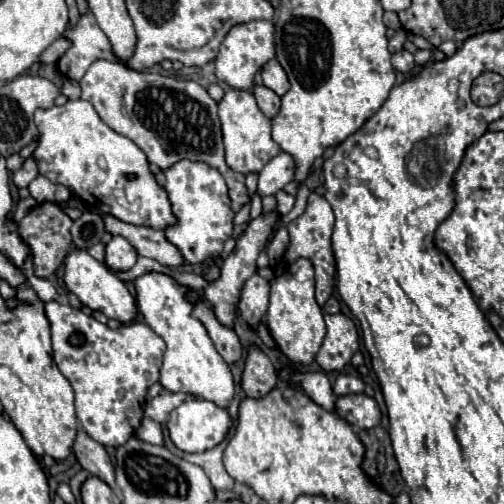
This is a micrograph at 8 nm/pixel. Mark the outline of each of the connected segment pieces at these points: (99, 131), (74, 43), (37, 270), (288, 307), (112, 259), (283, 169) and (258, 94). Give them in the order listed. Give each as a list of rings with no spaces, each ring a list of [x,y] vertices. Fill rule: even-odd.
[[[78,98],[68,100],[64,106],[40,108],[34,114],[34,124],[38,128],[38,146],[32,158],[38,164],[38,172],[50,182],[66,186],[94,212],[112,214],[126,224],[156,230],[176,224],[168,194],[156,182],[144,152],[130,138],[108,128],[90,102]]]
[[[92,12],[82,14],[78,24],[68,24],[68,28],[62,34],[66,40],[70,40],[70,48],[60,56],[58,70],[70,78],[80,80],[92,62],[96,60],[110,60],[110,62],[122,62],[112,56],[112,46],[108,44],[108,38],[96,24],[96,18]]]
[[[42,202],[38,206],[34,206],[18,224],[18,236],[22,242],[28,244],[30,252],[32,252],[32,260],[34,260],[34,274],[40,278],[46,278],[50,274],[54,274],[58,268],[62,266],[62,258],[66,256],[66,252],[72,246],[72,236],[70,236],[70,226],[72,220],[68,218],[68,214],[62,210],[62,206],[58,206],[56,202]]]
[[[298,258],[288,264],[286,272],[272,280],[270,306],[266,312],[266,324],[272,338],[278,344],[278,350],[292,362],[310,364],[320,350],[320,344],[326,336],[322,308],[314,298],[314,266],[308,258]]]
[[[114,236],[106,244],[106,266],[112,270],[130,270],[136,264],[136,250],[124,236]]]
[[[280,152],[276,158],[272,158],[262,170],[258,180],[258,194],[268,196],[282,190],[292,178],[294,178],[296,164],[288,152]]]
[[[254,86],[252,92],[254,92],[254,98],[258,102],[258,108],[268,118],[272,118],[272,116],[278,114],[278,110],[280,110],[280,98],[270,88],[266,88],[266,86]]]

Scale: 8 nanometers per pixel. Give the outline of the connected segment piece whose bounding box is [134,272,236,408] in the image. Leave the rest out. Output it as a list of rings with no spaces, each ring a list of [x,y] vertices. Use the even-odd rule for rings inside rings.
[[[148,272],[136,278],[134,284],[138,294],[138,310],[144,314],[144,322],[150,324],[150,328],[158,336],[162,336],[166,342],[164,364],[160,370],[160,384],[170,392],[192,394],[194,398],[210,400],[220,408],[228,408],[236,392],[234,378],[232,378],[230,366],[216,352],[202,322],[192,316],[192,304],[198,292],[192,292],[192,296],[186,296],[184,286],[156,272]]]

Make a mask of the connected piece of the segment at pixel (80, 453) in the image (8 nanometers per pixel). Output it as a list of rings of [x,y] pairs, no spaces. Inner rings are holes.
[[[78,430],[72,450],[74,450],[74,454],[76,454],[76,458],[84,470],[102,478],[108,486],[118,490],[116,482],[114,482],[114,466],[112,466],[110,456],[102,444],[92,440],[84,430]]]

